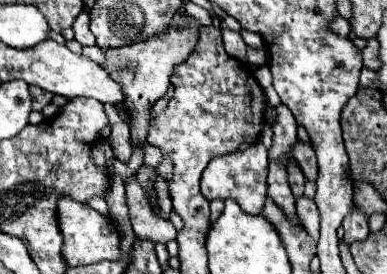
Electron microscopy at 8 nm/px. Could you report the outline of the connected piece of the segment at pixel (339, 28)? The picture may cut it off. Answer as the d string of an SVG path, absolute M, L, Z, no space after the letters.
M341 16L336 17L330 24L330 29L335 34L349 38L350 24L349 22Z

